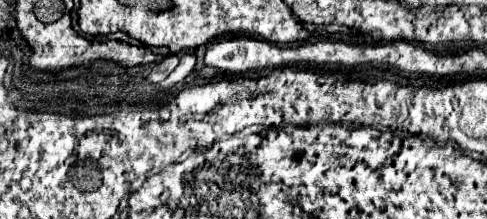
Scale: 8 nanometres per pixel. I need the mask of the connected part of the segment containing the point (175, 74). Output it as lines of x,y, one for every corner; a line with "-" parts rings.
182,55
182,59
180,59
180,65
160,83
164,89
168,89
168,87
172,87
172,85
176,85
176,83
180,83
192,69
194,69
194,61
196,61
196,57
194,55

